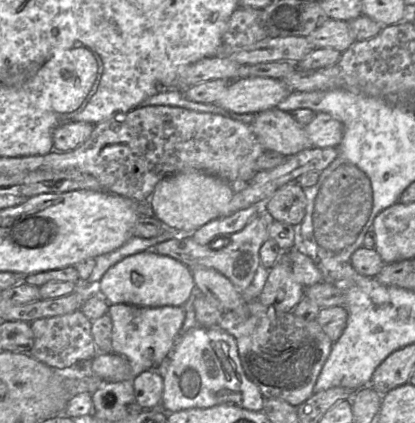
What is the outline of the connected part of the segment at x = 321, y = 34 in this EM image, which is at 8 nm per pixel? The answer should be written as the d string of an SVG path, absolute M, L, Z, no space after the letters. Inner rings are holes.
M328 19L305 38L315 49L332 48L341 53L356 42L350 31L348 21L333 19Z

